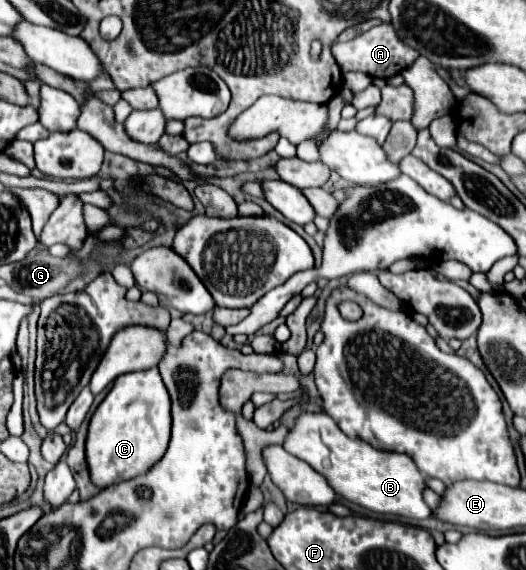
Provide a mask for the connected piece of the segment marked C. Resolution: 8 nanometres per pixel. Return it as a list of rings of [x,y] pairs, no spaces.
[[[156,368],[144,372],[130,372],[116,378],[112,390],[96,408],[88,438],[86,460],[92,482],[98,488],[106,488],[114,482],[144,474],[166,452],[170,440],[170,398],[164,390],[164,382]]]

